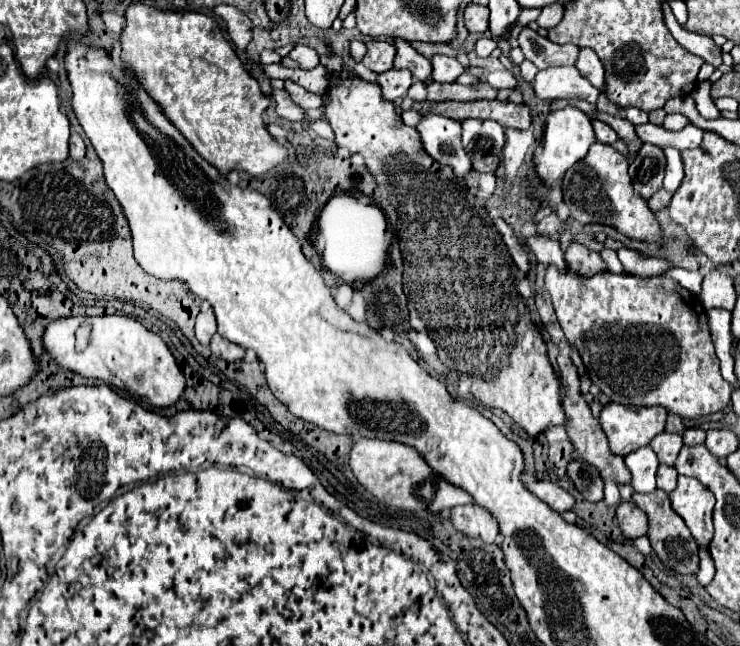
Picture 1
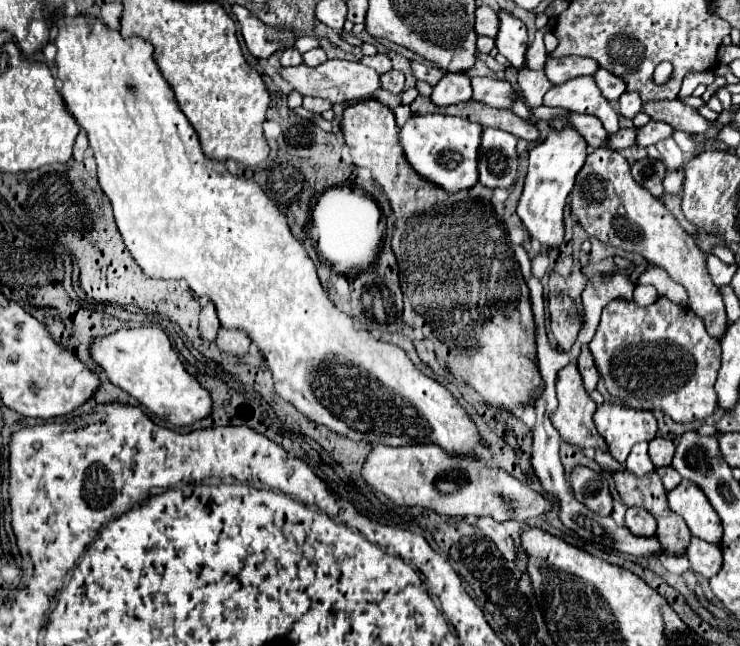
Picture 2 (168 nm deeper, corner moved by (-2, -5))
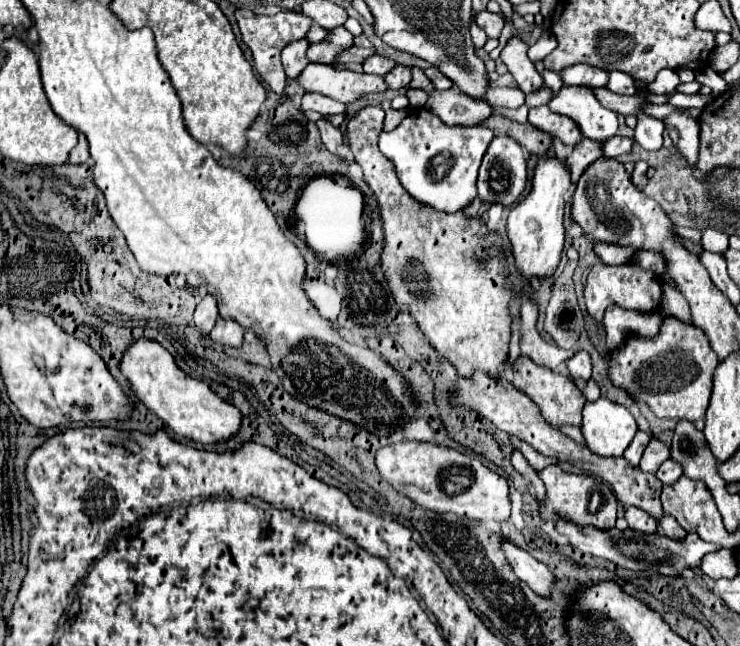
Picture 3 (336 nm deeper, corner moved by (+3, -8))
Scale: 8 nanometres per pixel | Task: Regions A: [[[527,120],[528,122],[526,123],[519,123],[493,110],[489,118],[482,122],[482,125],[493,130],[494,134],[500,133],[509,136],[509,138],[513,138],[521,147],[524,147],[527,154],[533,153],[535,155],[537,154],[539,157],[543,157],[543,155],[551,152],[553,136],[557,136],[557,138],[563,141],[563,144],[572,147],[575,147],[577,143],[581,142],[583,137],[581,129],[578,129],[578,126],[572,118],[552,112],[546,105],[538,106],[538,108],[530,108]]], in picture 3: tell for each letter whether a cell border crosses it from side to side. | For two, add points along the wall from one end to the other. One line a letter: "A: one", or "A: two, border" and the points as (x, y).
A: two, border (528, 122), (547, 132), (551, 137)

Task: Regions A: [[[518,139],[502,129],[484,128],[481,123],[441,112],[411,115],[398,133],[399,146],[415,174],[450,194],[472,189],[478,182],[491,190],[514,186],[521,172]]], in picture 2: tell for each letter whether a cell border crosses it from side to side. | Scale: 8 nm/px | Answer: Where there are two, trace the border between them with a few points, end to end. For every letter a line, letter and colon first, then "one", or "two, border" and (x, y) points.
A: two, border (484, 128), (477, 154), (479, 181)

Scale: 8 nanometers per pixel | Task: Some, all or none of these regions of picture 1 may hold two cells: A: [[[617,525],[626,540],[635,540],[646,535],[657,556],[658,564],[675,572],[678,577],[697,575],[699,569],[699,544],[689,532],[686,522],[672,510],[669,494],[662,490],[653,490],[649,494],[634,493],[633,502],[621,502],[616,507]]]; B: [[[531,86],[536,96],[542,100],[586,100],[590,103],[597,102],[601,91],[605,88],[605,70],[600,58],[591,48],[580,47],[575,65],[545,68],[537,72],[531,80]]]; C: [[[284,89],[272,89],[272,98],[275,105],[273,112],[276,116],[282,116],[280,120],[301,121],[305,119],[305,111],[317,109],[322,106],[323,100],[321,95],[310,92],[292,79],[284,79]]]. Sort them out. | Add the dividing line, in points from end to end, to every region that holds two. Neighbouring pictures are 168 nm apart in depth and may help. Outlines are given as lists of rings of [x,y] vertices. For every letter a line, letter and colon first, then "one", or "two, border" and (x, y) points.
A: two, border (632, 502), (645, 513), (647, 518), (645, 534)
B: two, border (575, 65), (587, 79), (600, 91)
C: two, border (284, 88), (293, 100), (304, 111)

